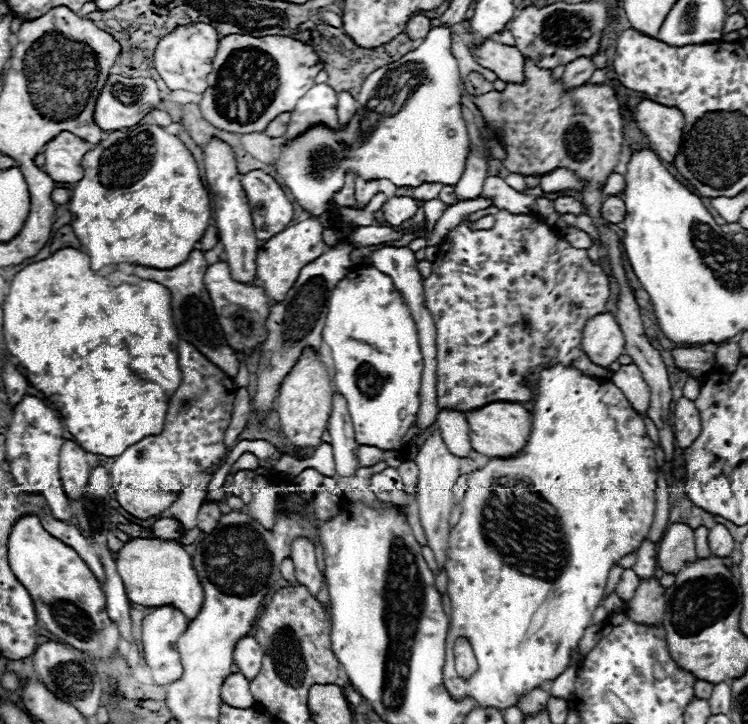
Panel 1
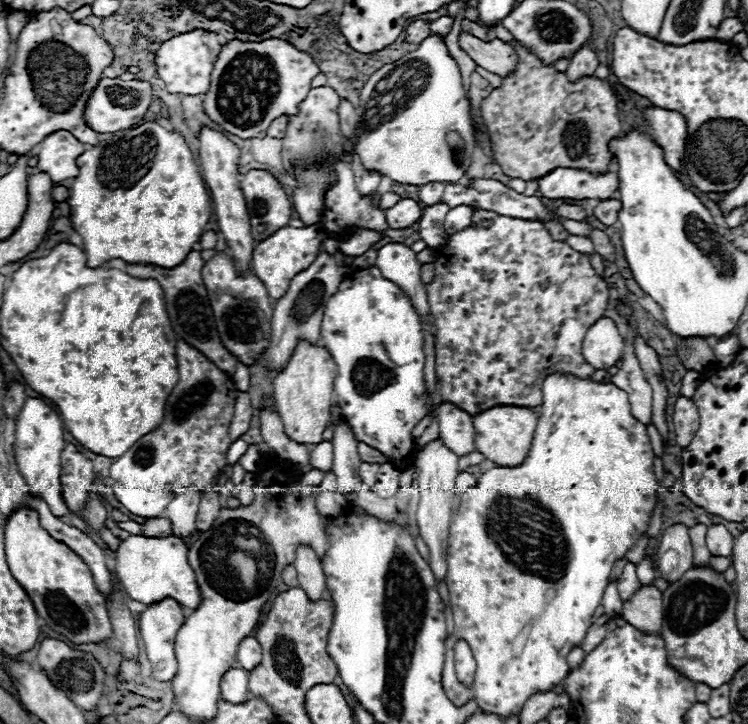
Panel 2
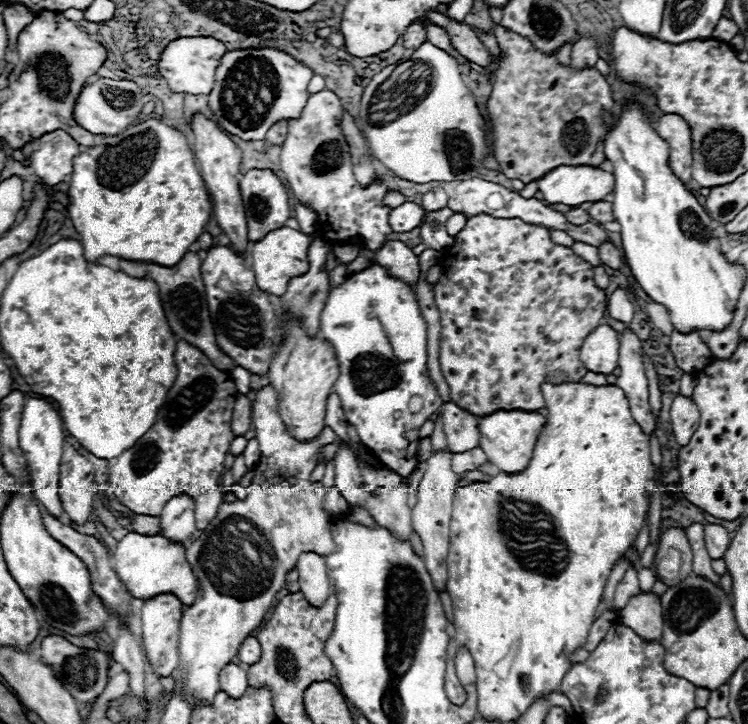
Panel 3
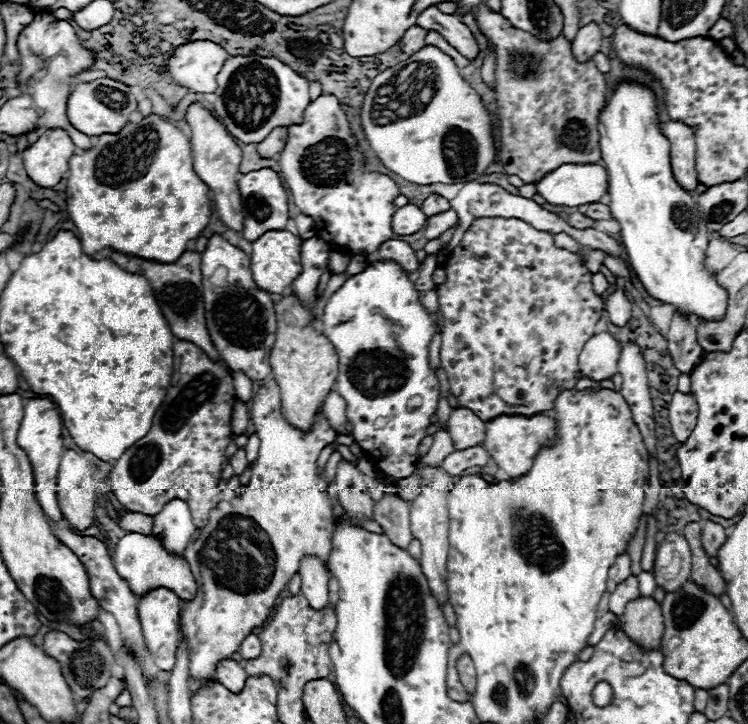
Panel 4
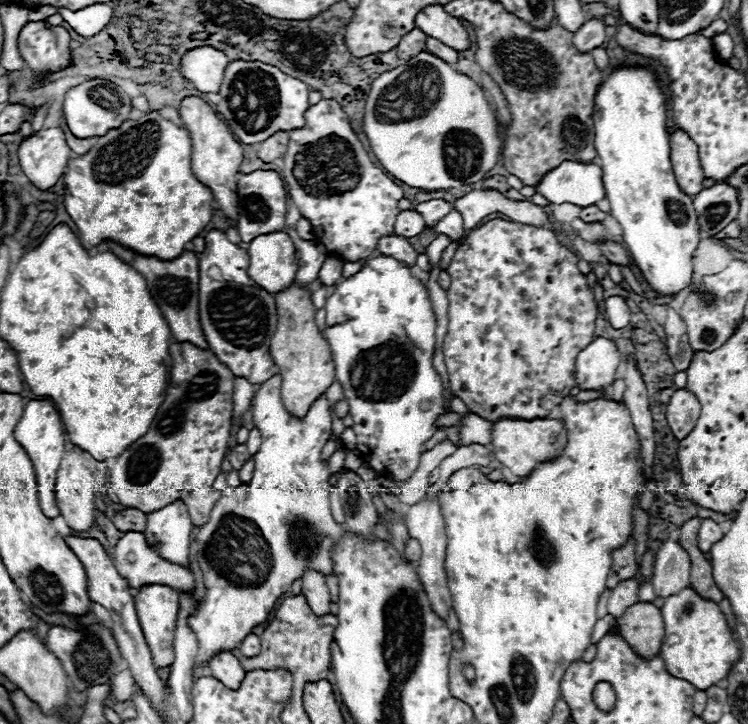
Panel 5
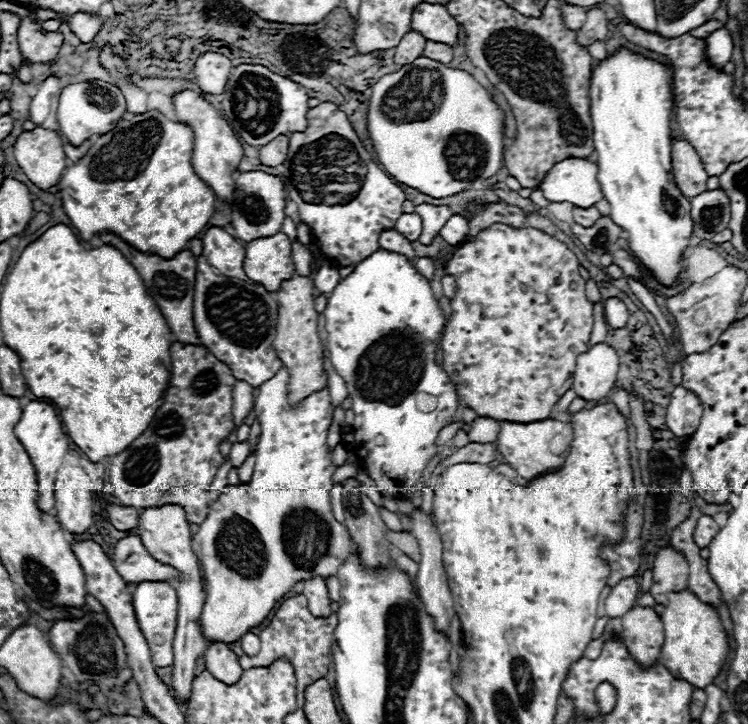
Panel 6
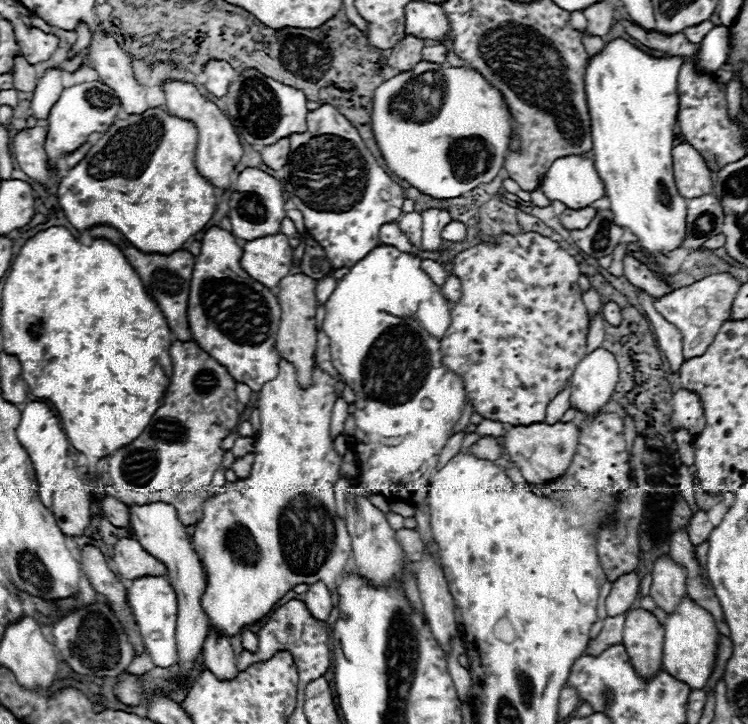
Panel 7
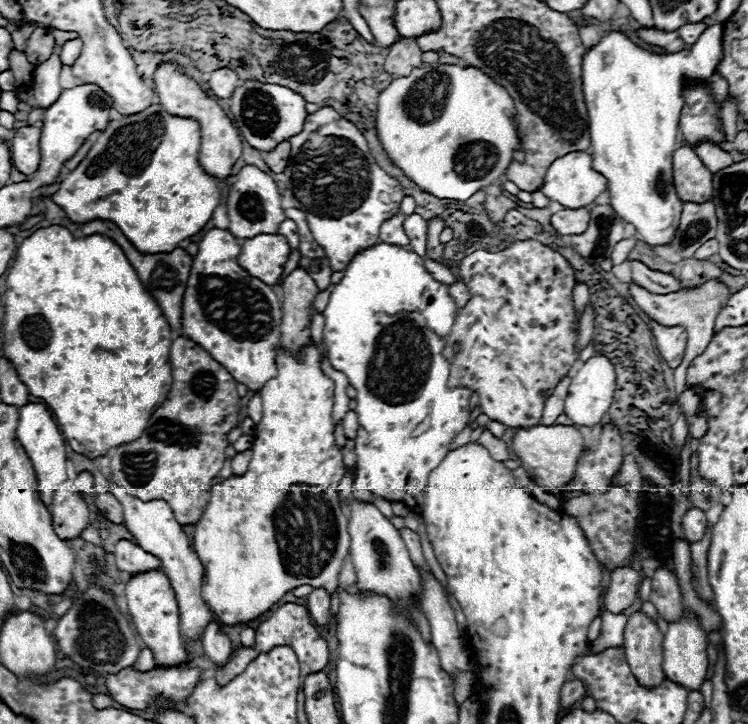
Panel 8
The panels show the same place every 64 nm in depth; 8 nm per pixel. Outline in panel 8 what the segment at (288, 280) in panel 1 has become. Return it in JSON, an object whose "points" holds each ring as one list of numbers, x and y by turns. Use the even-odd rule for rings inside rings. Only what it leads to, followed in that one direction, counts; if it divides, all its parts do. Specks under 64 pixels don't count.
{"points":[[262,234,248,238,242,244,242,254,238,258,240,266,248,270,254,278,268,282,268,286,278,284,284,274,284,264,292,248,288,240,280,234]]}

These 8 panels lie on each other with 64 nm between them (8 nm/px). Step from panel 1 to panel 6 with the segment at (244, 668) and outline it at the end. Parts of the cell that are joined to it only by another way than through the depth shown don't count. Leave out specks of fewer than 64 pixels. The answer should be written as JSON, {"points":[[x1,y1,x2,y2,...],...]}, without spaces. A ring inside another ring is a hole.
{"points":[[252,632,244,634,244,636,240,638,240,644,242,644,242,650,244,650,246,656,256,656,258,650,260,650,260,640,258,640,258,636,252,634]]}

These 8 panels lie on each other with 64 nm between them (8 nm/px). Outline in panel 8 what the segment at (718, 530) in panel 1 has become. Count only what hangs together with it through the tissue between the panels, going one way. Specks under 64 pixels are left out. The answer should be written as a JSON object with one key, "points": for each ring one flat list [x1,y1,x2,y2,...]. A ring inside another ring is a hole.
{"points":[[690,508,686,516,682,518,682,528,684,528,684,538,688,542,698,542,704,532,706,532,706,514,700,508]]}

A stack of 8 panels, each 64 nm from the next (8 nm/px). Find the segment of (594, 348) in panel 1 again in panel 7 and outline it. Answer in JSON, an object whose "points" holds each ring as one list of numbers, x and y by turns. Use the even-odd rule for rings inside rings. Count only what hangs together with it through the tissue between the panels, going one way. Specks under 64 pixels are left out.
{"points":[[598,348,586,354,570,380,570,406,576,406,580,414,592,416,604,408,612,398,618,382,618,362,612,352]]}

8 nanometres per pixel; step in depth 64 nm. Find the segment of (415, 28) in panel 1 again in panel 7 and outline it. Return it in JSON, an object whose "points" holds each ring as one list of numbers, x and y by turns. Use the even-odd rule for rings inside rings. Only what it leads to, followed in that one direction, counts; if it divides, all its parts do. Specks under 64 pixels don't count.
{"points":[[408,34,408,36,404,36,404,38,392,48,392,54,390,54,390,58,388,58,388,64,390,64,392,68,398,68,400,72,412,70,412,66,422,60,422,48,424,48,424,40,412,36,412,34]]}

